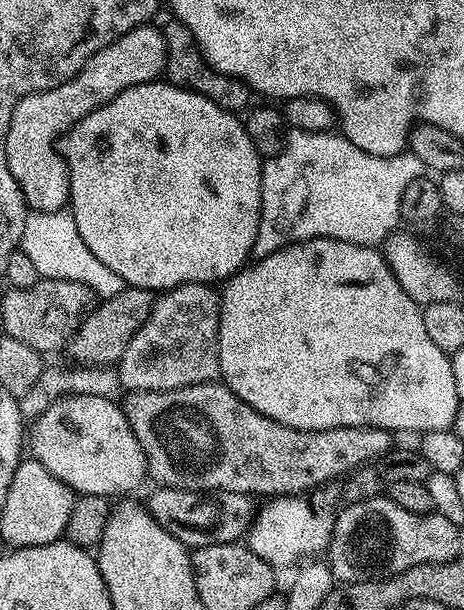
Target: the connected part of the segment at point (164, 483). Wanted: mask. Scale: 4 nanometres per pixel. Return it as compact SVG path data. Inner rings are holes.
M222 382L195 384L169 392L128 392L125 397L122 407L146 454L148 476L153 485L161 488L230 490L246 492L253 498L299 496L307 493L307 488L319 489L327 480L339 481L352 469L361 468L394 448L393 433L384 428L331 428L315 432L282 426L282 422L258 414Z

